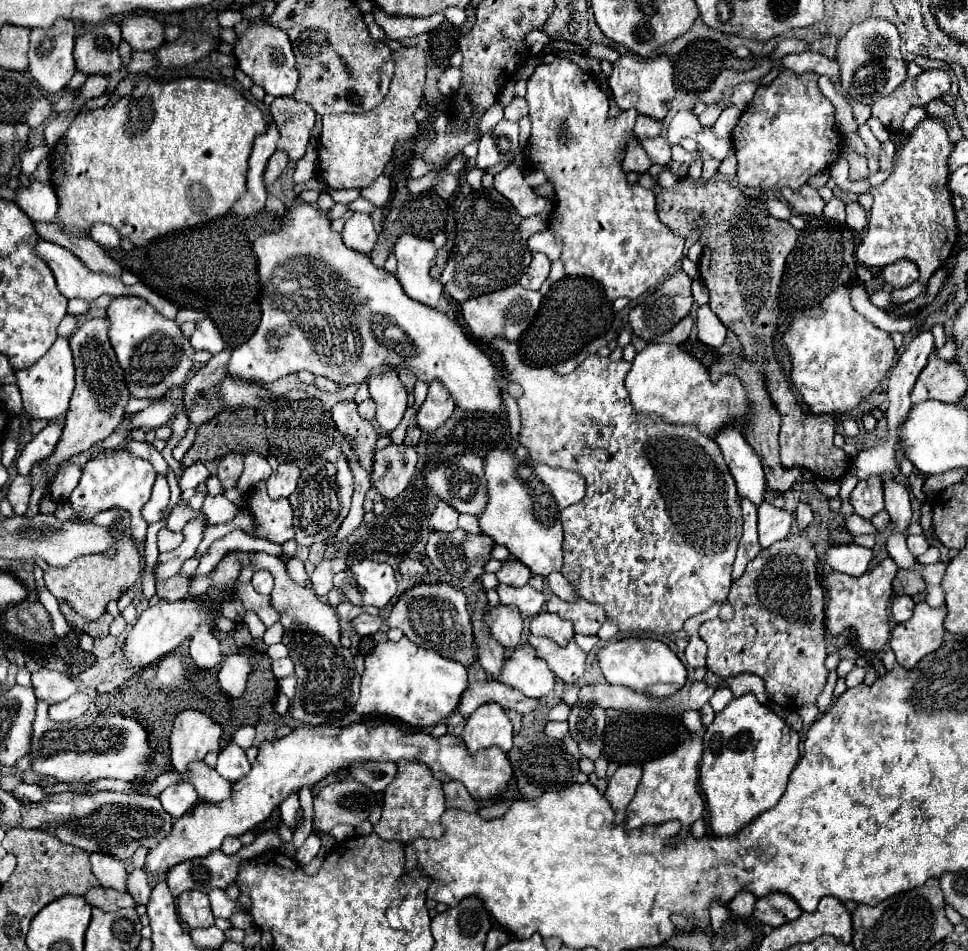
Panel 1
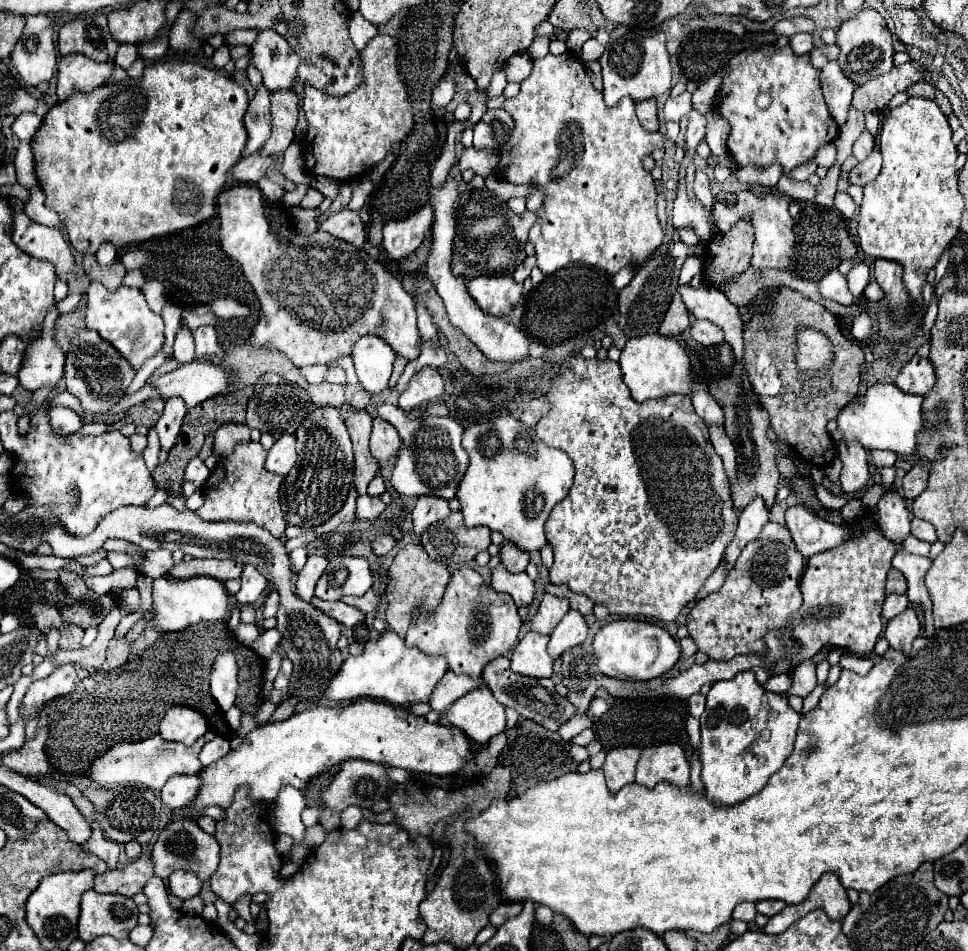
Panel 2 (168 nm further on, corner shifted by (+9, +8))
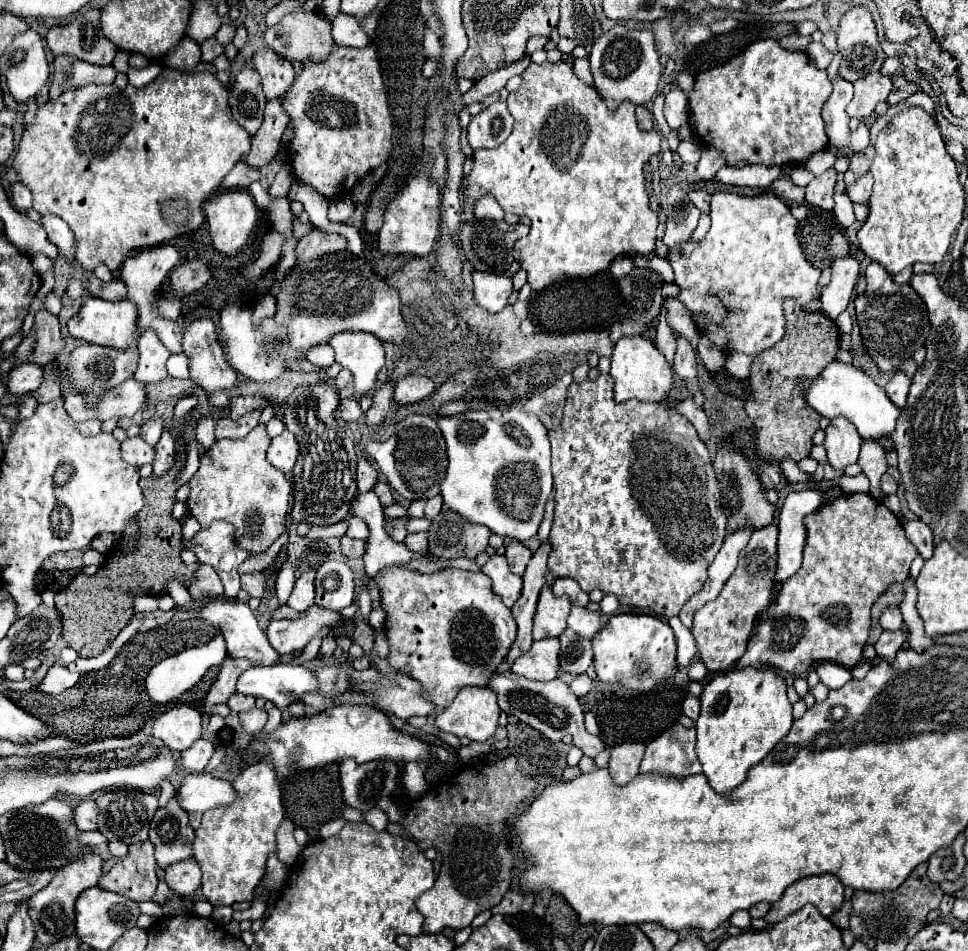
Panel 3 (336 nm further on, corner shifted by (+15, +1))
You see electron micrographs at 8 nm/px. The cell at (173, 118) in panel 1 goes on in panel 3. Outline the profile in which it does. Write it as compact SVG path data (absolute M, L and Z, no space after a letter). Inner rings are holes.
M163 68L161 74L143 88L135 88L131 84L127 84L125 90L119 90L115 84L85 86L85 88L77 88L77 90L67 90L57 100L39 106L37 114L35 114L35 122L29 124L23 132L23 138L21 138L21 144L13 158L11 168L19 174L19 180L25 186L29 186L29 190L33 192L33 208L39 214L43 214L43 216L55 214L69 224L69 228L73 230L73 234L77 238L75 260L85 270L93 270L99 262L107 264L109 270L117 270L131 250L151 248L151 246L169 242L179 234L197 230L205 220L203 210L201 210L203 202L221 186L221 180L229 174L229 170L233 170L233 166L241 160L241 156L245 156L249 152L249 148L251 148L251 136L229 114L229 90L215 78L215 74L211 74L211 72L189 74L189 72L181 72L175 68Z

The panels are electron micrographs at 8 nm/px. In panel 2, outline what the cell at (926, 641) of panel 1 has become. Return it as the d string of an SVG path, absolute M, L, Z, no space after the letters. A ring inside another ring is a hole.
M909 607L907 611L899 613L895 619L891 619L887 623L885 639L889 641L889 645L893 649L899 649L905 653L911 649L911 643L919 635L919 631L921 631L921 623L919 623L917 611L913 607Z

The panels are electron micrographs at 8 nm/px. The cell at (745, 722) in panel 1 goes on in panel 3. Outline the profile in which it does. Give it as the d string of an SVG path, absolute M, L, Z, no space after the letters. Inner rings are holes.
M773 668L729 670L725 674L717 674L705 686L699 700L701 714L695 722L697 756L709 786L717 794L729 796L745 782L749 770L763 762L777 742L789 734L793 716L787 700L787 686Z

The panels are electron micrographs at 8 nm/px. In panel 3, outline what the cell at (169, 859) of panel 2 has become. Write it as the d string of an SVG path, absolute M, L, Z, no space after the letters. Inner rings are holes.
M173 798L167 808L159 808L153 816L149 842L155 844L155 860L159 868L167 868L181 860L193 858L195 830L189 824L187 812Z

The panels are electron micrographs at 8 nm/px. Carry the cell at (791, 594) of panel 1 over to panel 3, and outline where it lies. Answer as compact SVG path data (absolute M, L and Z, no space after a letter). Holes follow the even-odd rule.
M769 524L765 528L759 528L753 532L749 544L741 550L739 554L739 564L735 568L735 572L731 574L731 578L725 582L721 594L713 600L713 602L707 602L701 610L695 612L695 618L693 618L693 636L695 636L695 642L697 642L697 652L699 652L699 658L701 662L707 666L709 672L725 672L729 668L733 668L733 664L745 654L747 650L747 642L749 642L749 636L753 634L755 630L755 622L757 622L757 616L771 604L773 600L773 592L775 592L775 568L777 568L777 526L775 524Z

